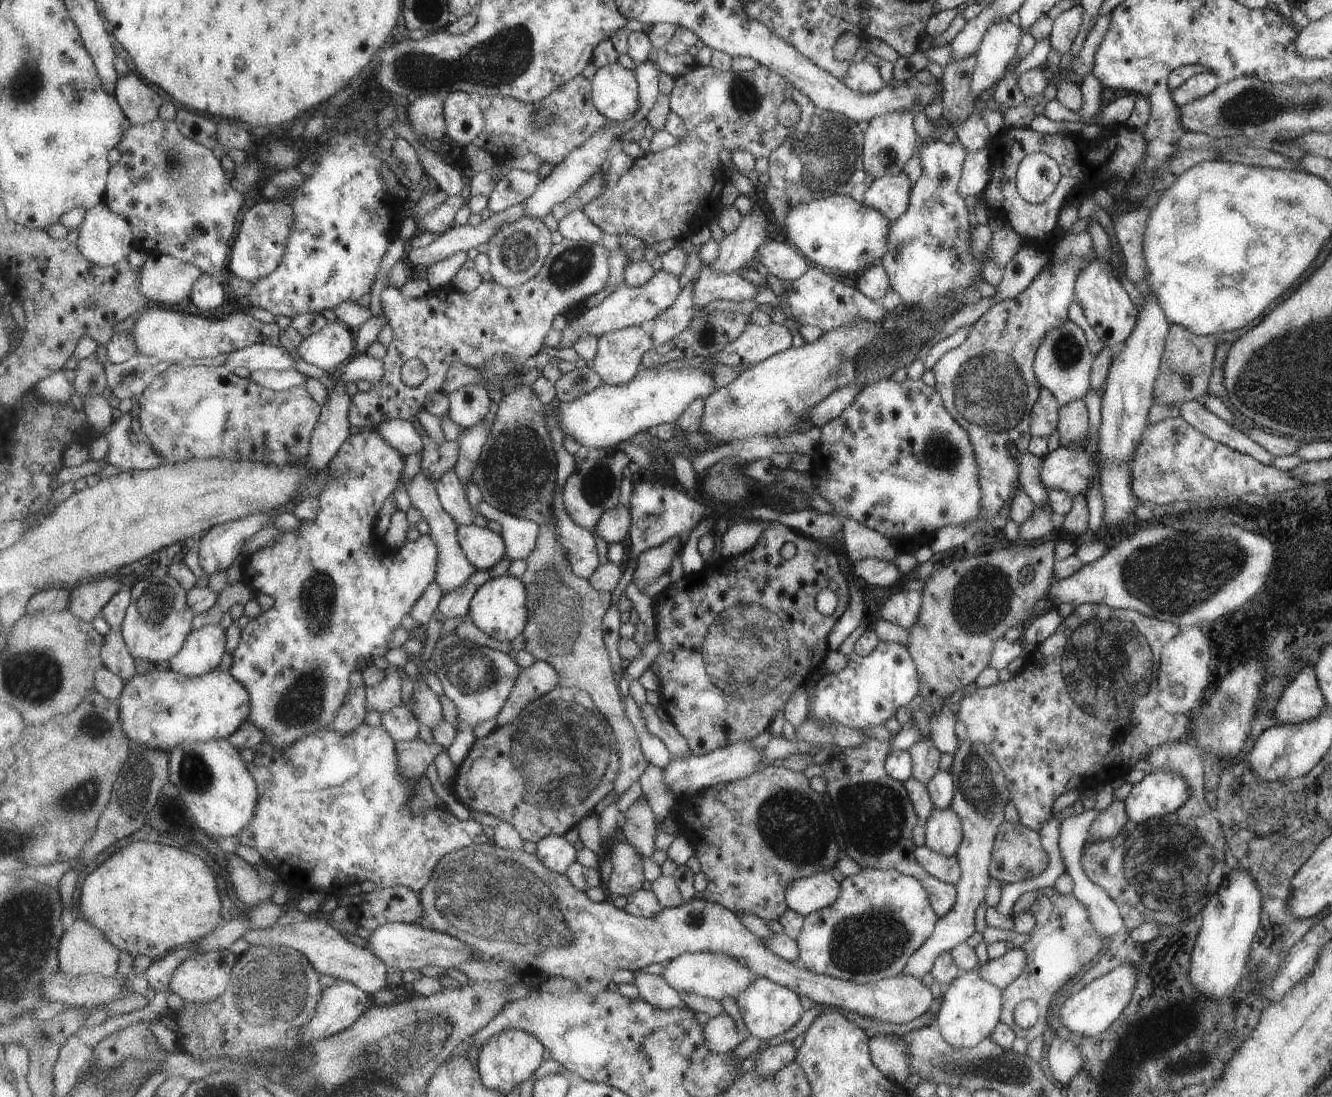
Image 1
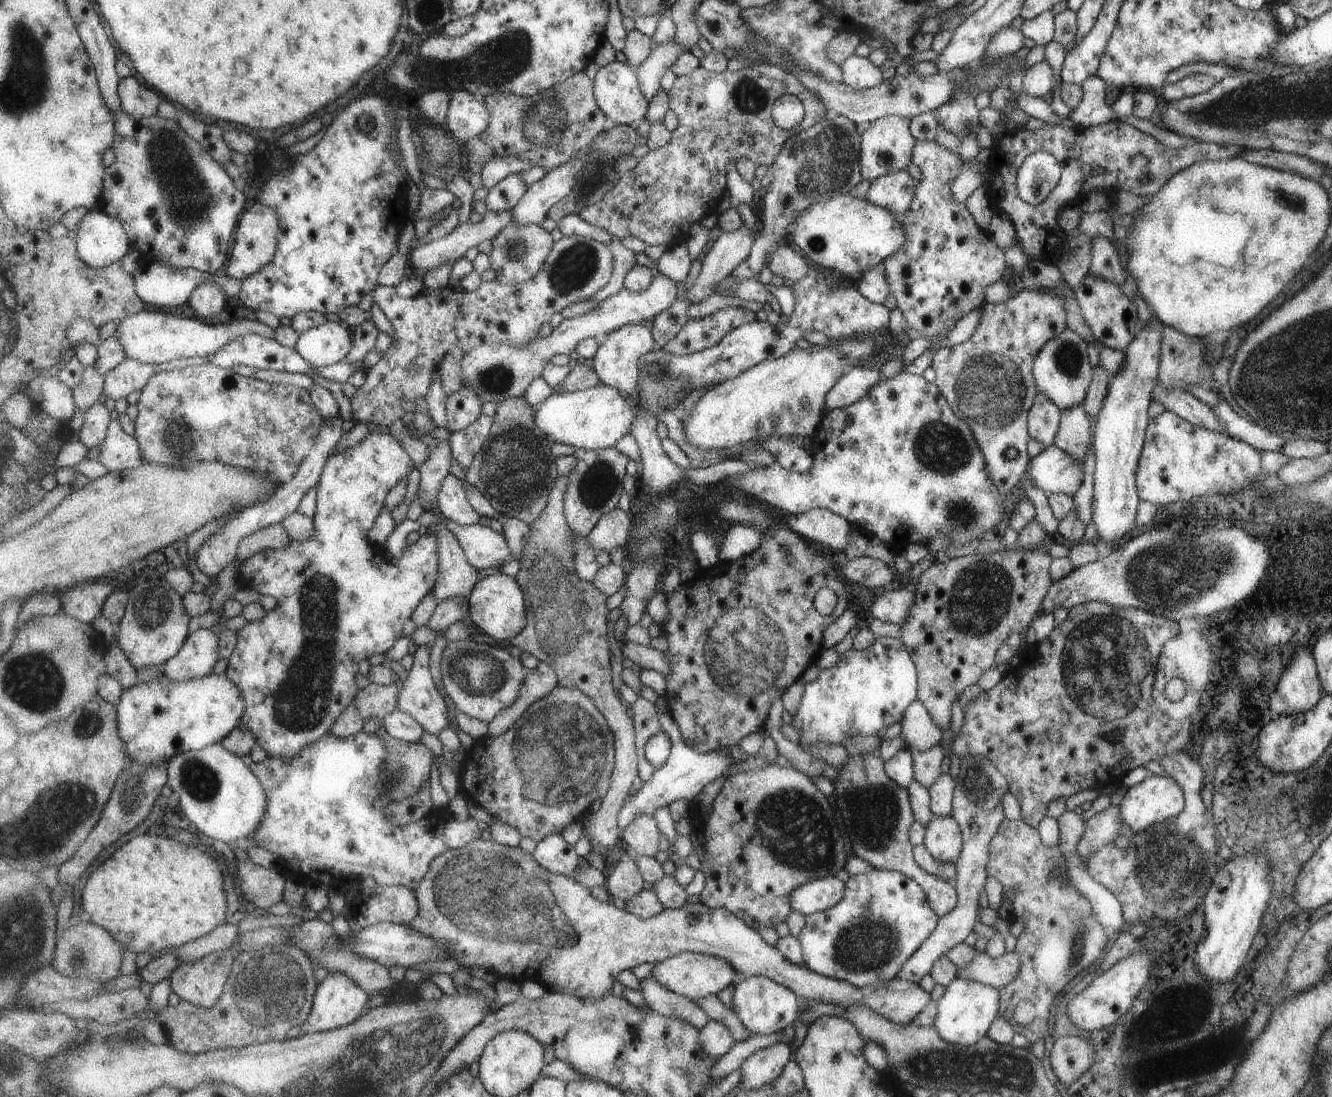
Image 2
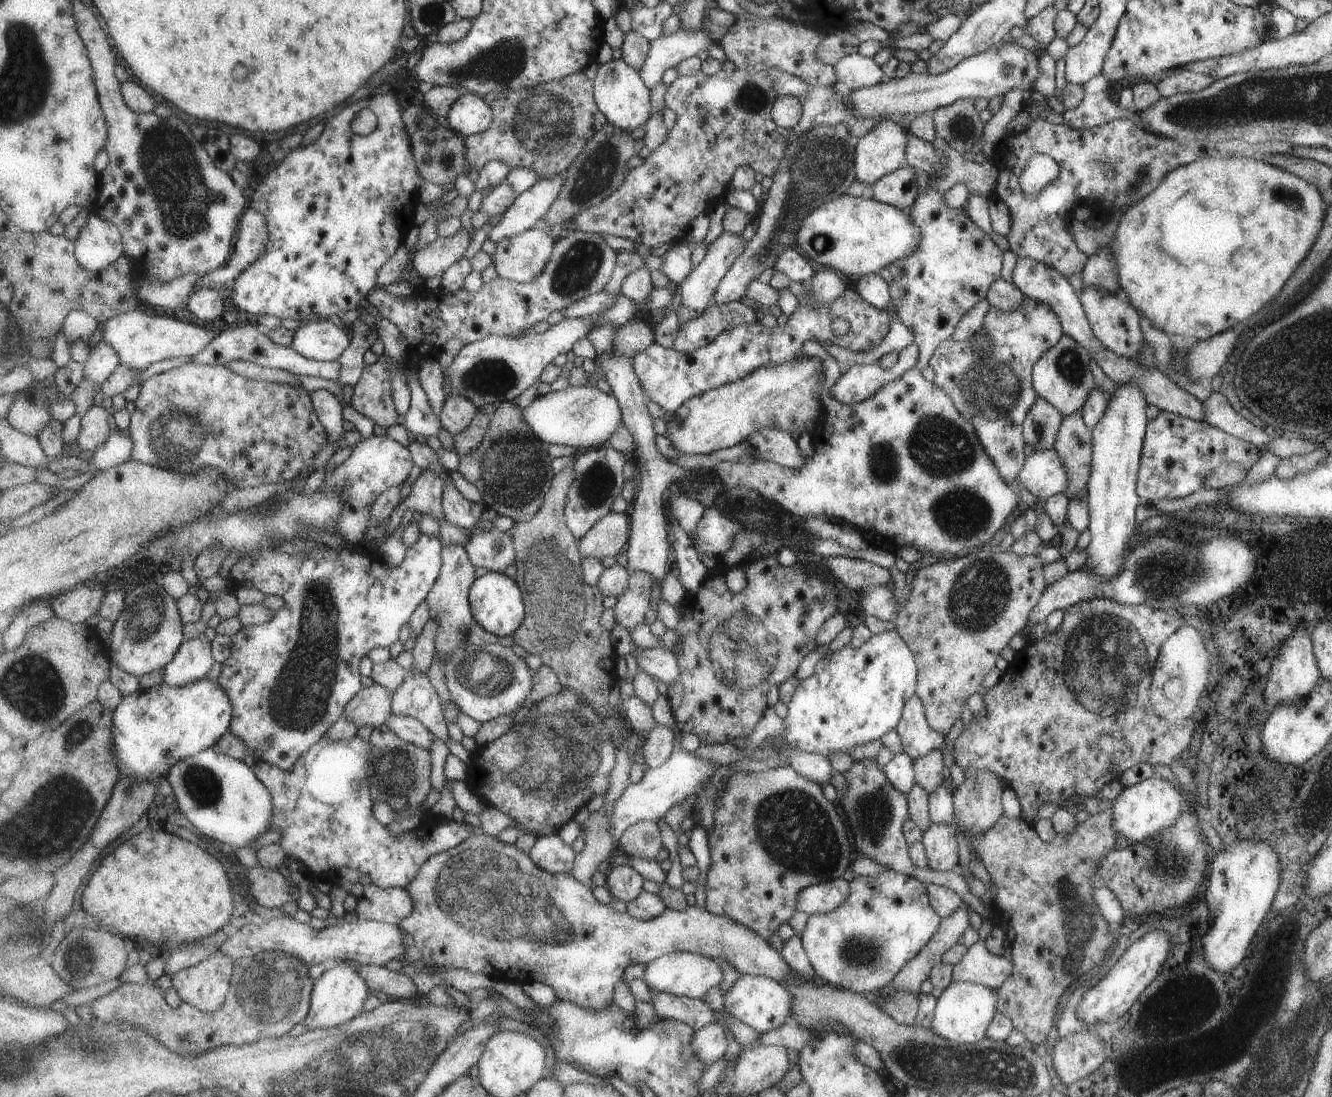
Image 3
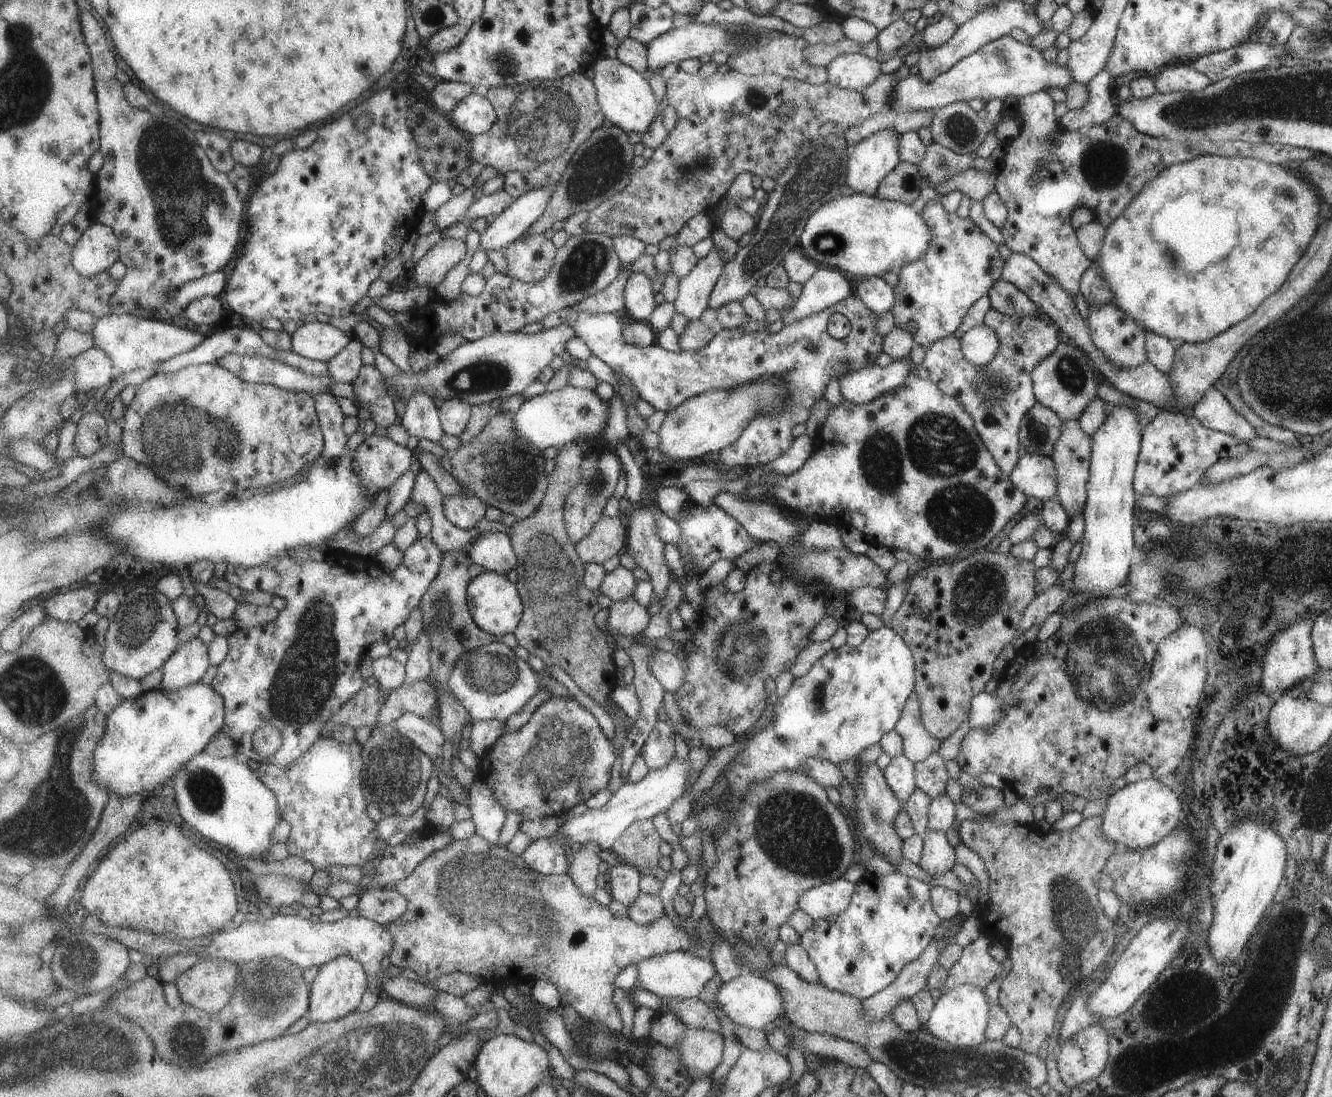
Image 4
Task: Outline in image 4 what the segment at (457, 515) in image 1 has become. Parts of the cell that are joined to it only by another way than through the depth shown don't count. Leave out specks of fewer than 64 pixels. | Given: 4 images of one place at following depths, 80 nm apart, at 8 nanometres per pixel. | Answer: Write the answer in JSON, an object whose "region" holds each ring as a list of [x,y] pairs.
{"region":[[[449,495],[444,497],[447,518],[459,528],[471,531],[485,518],[488,504],[477,496]]]}

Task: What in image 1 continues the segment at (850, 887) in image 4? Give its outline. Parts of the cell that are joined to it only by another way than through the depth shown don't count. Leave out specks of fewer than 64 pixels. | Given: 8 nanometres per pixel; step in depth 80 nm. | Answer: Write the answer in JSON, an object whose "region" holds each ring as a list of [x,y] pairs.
{"region":[[[828,872],[801,878],[786,889],[786,906],[805,917],[833,904],[840,889]]]}

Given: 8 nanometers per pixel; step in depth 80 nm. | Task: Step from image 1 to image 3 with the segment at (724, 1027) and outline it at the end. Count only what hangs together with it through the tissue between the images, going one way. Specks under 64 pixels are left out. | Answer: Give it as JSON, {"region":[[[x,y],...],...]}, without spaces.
{"region":[[[718,1021],[710,1022],[696,1031],[692,1043],[698,1057],[706,1062],[706,1068],[727,1054],[727,1046],[729,1046],[727,1032]]]}

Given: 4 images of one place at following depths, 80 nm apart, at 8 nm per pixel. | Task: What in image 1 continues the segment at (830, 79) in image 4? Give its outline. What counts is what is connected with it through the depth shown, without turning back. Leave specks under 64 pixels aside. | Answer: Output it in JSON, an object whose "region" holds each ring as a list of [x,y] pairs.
{"region":[[[865,60],[861,62],[850,61],[842,83],[854,92],[861,94],[871,94],[883,88],[883,80],[879,76],[879,72],[875,66],[869,64]]]}

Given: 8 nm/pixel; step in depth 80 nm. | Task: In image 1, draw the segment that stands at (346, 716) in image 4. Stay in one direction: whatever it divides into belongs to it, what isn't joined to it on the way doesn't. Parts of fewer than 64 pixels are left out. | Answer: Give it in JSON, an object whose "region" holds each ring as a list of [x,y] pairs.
{"region":[[[390,665],[386,672],[386,679],[376,686],[365,687],[368,711],[378,711],[383,714],[402,705],[403,678],[397,669],[397,667]]]}

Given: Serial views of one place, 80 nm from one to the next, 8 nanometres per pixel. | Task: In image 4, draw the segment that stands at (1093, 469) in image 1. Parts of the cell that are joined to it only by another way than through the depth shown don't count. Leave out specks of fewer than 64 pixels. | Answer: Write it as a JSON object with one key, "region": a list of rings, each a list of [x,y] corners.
{"region":[[[1025,453],[1018,458],[1017,466],[1010,472],[1009,478],[1020,491],[1027,496],[1049,500],[1058,488],[1057,474],[1051,456]]]}

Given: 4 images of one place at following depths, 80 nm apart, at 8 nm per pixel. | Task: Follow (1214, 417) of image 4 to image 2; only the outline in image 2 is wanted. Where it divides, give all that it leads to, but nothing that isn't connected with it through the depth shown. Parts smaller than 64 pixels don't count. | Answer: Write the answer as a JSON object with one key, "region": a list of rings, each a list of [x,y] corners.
{"region":[[[1220,398],[1217,405],[1211,410],[1215,413],[1217,420],[1225,427],[1229,437],[1247,443],[1257,451],[1278,452],[1287,442],[1287,436],[1238,416]]]}

